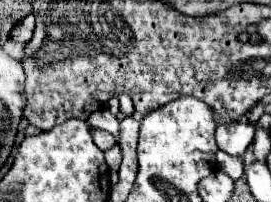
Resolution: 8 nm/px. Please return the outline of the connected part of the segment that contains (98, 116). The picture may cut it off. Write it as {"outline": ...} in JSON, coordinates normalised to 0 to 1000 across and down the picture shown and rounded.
{"outline":[[[380,535],[380,545],[343,554],[343,574],[328,574],[321,614],[343,624],[343,634],[373,634],[373,644],[410,653],[417,683],[424,683],[424,703],[439,713],[439,594],[432,594],[402,545]]]}

